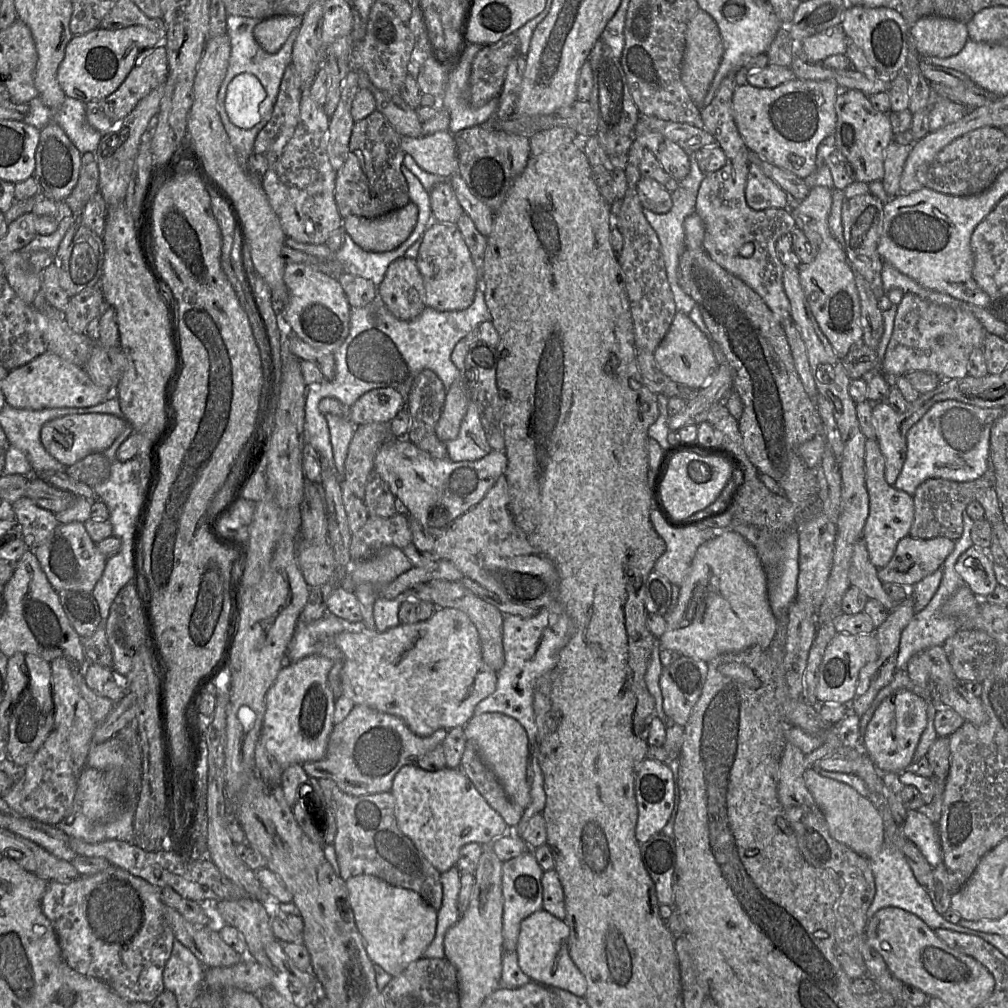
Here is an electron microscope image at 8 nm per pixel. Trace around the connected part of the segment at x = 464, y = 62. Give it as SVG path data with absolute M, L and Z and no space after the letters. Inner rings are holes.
M470 44L457 66L448 71L447 83L439 105L447 108L450 113L448 131L451 134L478 126L494 116L498 97L492 98L481 107L472 107L469 103L468 79L473 58L485 45Z

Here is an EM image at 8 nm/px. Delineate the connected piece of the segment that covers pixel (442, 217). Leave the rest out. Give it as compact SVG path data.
M449 182L436 184L429 192L433 218L437 222L456 224L464 212Z

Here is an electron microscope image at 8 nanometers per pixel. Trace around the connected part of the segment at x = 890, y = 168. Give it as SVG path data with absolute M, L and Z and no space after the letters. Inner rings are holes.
M891 142L885 149L884 176L881 183L890 198L899 195L901 173L913 145L914 143L901 145Z

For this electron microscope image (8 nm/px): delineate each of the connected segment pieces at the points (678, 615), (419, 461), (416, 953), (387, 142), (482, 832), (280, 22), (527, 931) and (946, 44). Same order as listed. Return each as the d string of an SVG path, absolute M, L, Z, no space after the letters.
M732 530L719 534L703 543L696 551L691 567L679 587L676 607L663 616L666 630L658 639L660 649L678 652L705 662L731 652L741 652L753 646L768 649L776 630L775 618L767 590L767 577L757 550L743 536Z
M407 437L388 439L374 458L374 471L406 507L408 517L418 520L435 539L442 536L455 519L477 506L506 468L504 452L492 450L476 461L453 462L448 457L433 458Z
M358 875L346 881L357 928L371 961L392 977L422 958L435 937L438 912L418 893L395 887L372 875Z
M378 110L354 123L347 158L335 178L335 201L343 219L350 215L378 218L410 202L408 184L401 172L406 153L400 140L401 135Z
M411 763L404 765L394 776L390 792L395 798L395 815L399 830L406 835L432 866L444 873L456 866L461 848L471 842L492 843L512 829L487 803L473 783L459 769L445 767L426 771Z
M277 15L260 20L254 27L253 35L258 44L270 54L279 51L290 33L300 27L302 16Z
M544 909L533 913L521 922L515 950L518 964L531 981L584 997L587 990L586 980L570 957L568 937L569 928L564 920L558 919Z
M926 16L909 29L909 34L921 58L948 58L957 55L968 41L966 25L950 18Z

